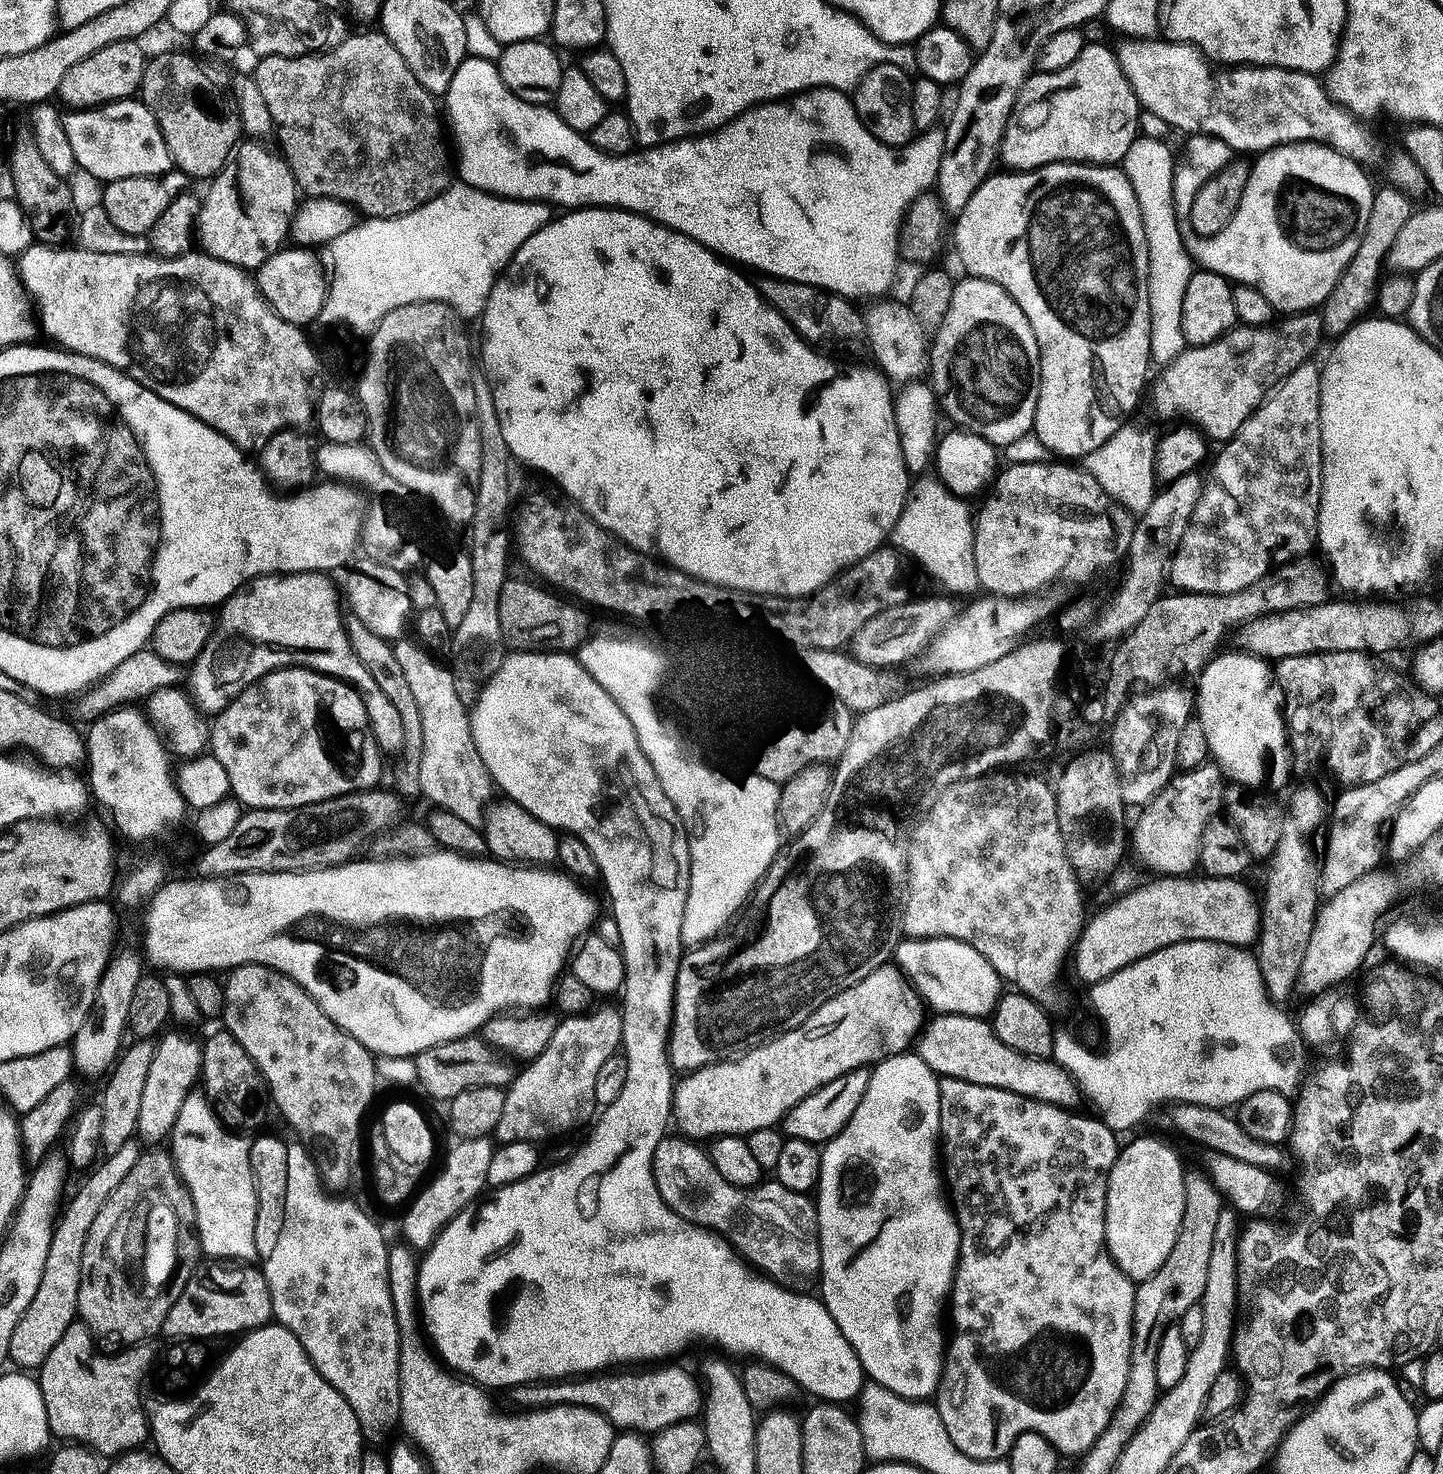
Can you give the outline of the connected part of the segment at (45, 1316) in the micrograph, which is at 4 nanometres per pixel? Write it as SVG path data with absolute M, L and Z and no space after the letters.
M133 1142L122 1146L118 1154L107 1157L99 1163L88 1175L88 1181L77 1192L76 1198L69 1204L68 1210L59 1217L54 1228L52 1241L50 1242L50 1258L46 1258L46 1274L42 1274L42 1286L38 1286L38 1295L34 1297L34 1302L30 1302L30 1310L18 1322L18 1330L14 1330L14 1338L10 1338L10 1350L8 1355L13 1365L17 1364L20 1370L38 1370L50 1358L54 1346L62 1342L66 1335L66 1330L78 1320L78 1290L82 1290L82 1254L86 1251L86 1238L90 1238L90 1230L94 1227L94 1221L98 1219L98 1213L102 1211L102 1206L106 1206L106 1201L110 1199L110 1194L122 1186L130 1170L139 1164L142 1148L139 1143Z

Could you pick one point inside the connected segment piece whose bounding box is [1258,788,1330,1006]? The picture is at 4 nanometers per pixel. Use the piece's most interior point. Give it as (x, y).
(1289, 909)

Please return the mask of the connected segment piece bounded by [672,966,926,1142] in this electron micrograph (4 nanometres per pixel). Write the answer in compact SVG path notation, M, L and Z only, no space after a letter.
M876 966L876 969L870 973L862 983L849 983L844 993L838 993L832 1000L826 1002L808 1021L804 1022L800 1028L792 1031L785 1031L777 1040L772 1040L769 1044L764 1044L761 1048L756 1048L753 1052L745 1054L741 1060L728 1060L711 1064L706 1068L698 1069L695 1072L685 1075L683 1079L677 1083L676 1097L672 1102L672 1115L674 1117L675 1127L680 1127L679 1135L693 1142L711 1142L719 1140L722 1136L739 1136L747 1138L750 1134L754 1134L758 1130L766 1130L767 1128L776 1128L783 1121L790 1110L794 1110L794 1106L798 1106L798 1102L802 1102L806 1098L810 1098L810 1094L814 1094L822 1086L830 1086L830 1082L834 1082L838 1078L842 1078L846 1074L850 1074L859 1068L871 1069L882 1060L888 1060L891 1056L903 1056L913 1047L914 1041L921 1035L925 1029L926 1020L922 1018L923 1012L926 1012L926 1005L923 1000L914 999L913 989L910 987L905 975L896 966Z

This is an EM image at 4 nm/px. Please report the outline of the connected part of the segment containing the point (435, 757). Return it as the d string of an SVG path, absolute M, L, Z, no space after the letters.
M404 638L395 645L397 660L406 674L410 691L422 714L425 750L422 754L421 790L423 799L436 804L437 809L462 818L473 830L485 823L485 815L493 803L492 775L478 754L478 746L472 733L472 717L469 707L459 697L455 678L445 665L439 664L423 644Z

